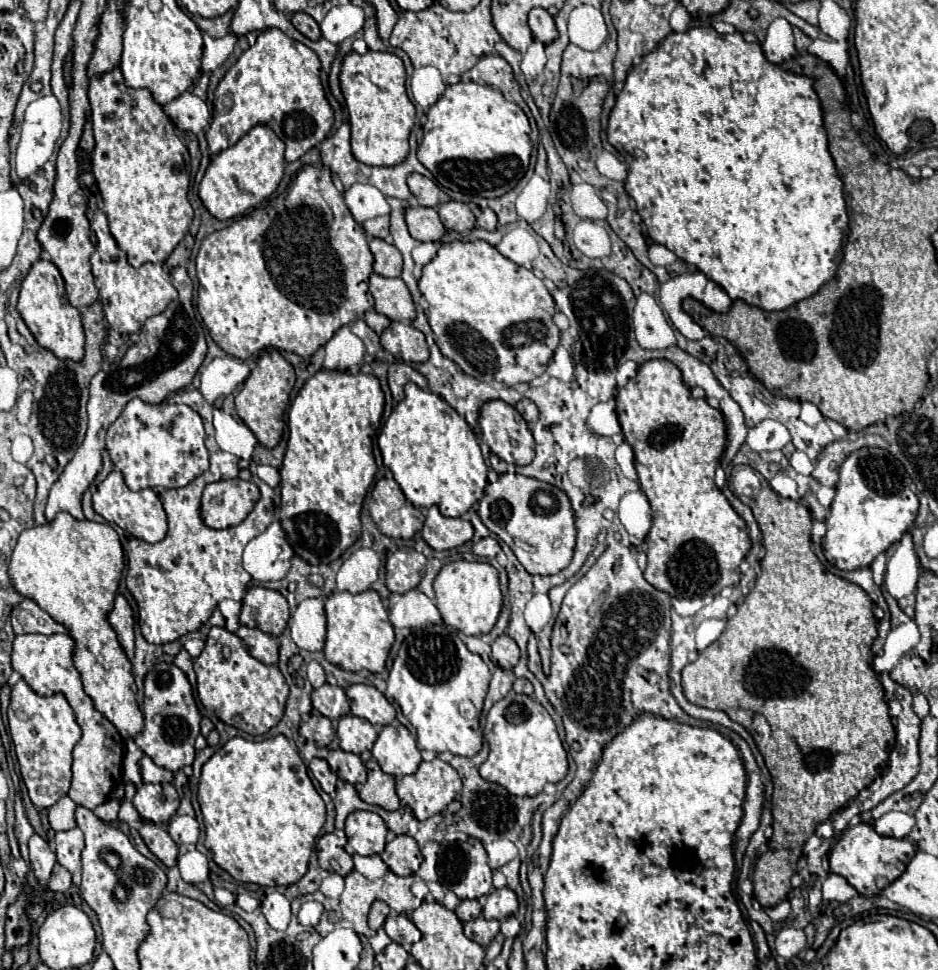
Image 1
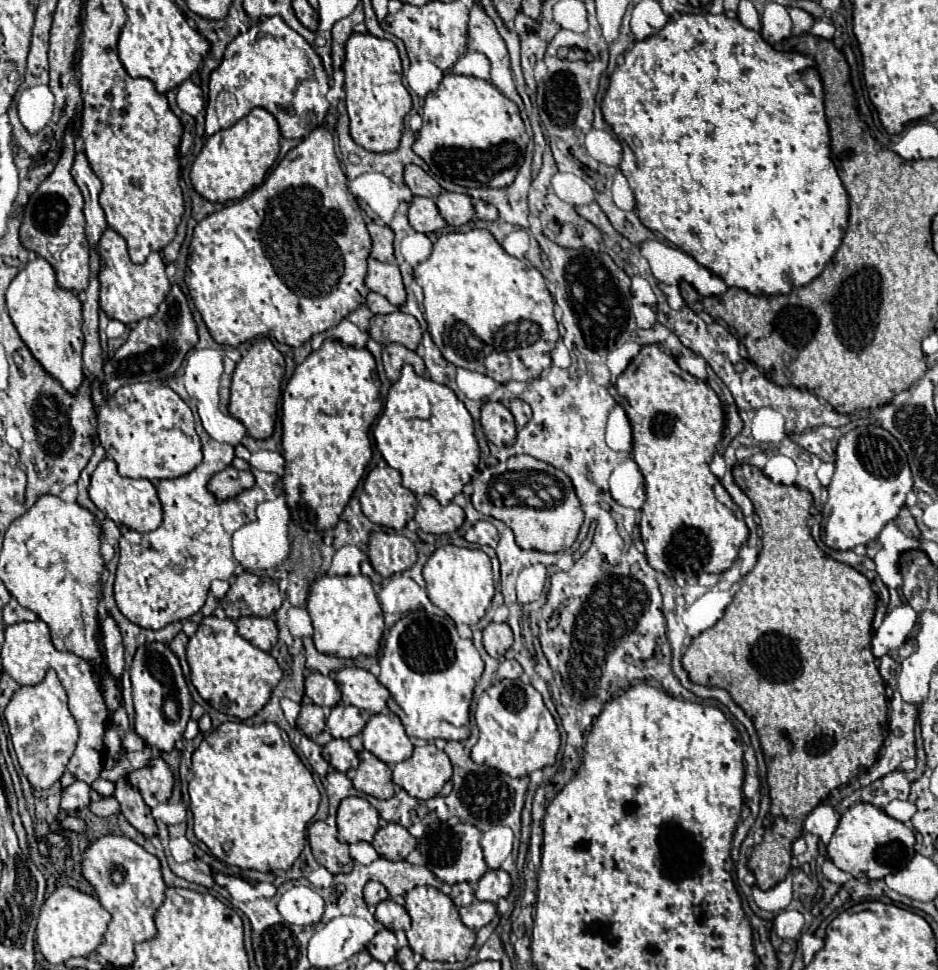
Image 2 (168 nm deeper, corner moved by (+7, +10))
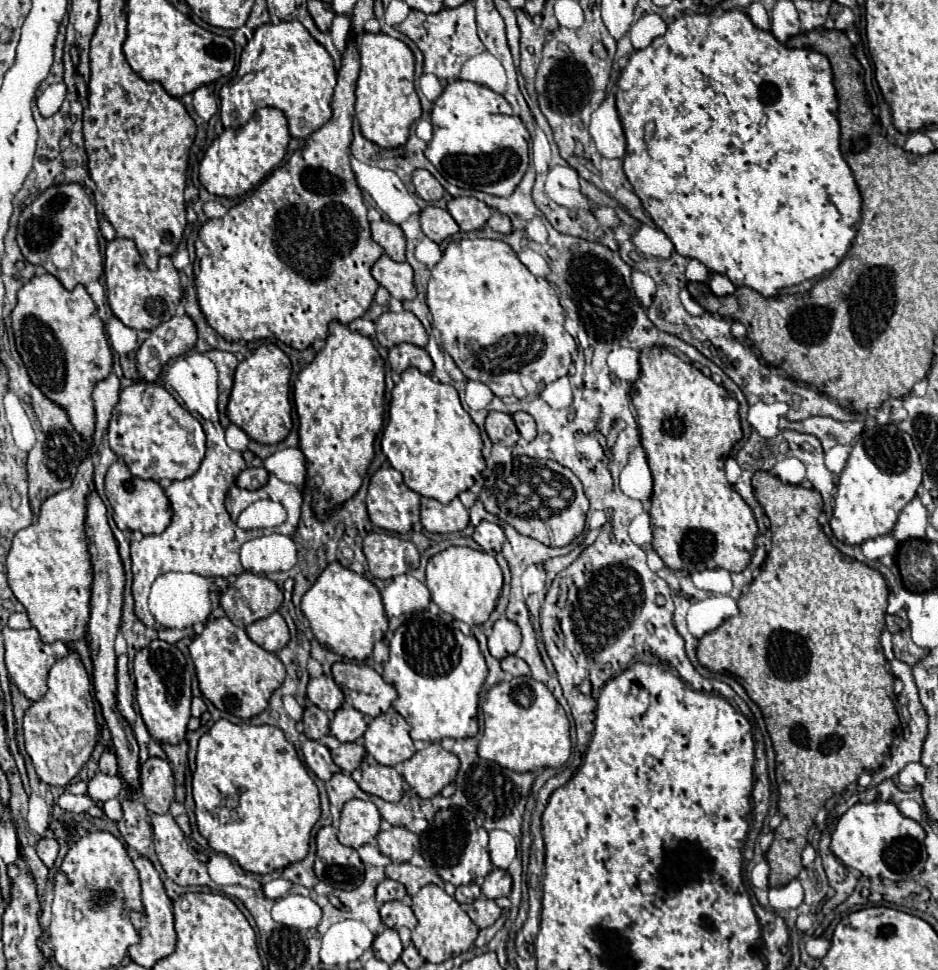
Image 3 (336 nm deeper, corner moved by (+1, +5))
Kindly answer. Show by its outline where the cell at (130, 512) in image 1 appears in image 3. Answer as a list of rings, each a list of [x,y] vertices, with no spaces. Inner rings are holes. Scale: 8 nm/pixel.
[[[116,461],[108,469],[106,497],[114,511],[112,517],[122,531],[130,529],[130,531],[140,531],[142,535],[152,535],[152,533],[162,533],[170,525],[172,507],[170,507],[168,497],[164,495],[164,489],[156,481],[144,481],[144,479],[134,477],[124,461]]]

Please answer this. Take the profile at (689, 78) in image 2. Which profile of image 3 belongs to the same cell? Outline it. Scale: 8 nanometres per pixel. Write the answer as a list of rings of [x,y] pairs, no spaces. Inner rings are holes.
[[[740,9],[724,11],[722,15],[686,13],[686,15],[676,17],[676,19],[668,25],[668,29],[666,29],[666,33],[664,33],[662,37],[656,37],[648,47],[638,49],[638,51],[634,51],[634,55],[630,55],[628,65],[622,69],[620,79],[618,79],[616,107],[618,107],[618,111],[620,111],[620,119],[622,119],[622,125],[624,125],[624,131],[626,131],[626,143],[628,143],[628,147],[626,147],[626,155],[624,155],[624,173],[626,173],[628,181],[632,183],[634,193],[640,197],[644,209],[650,213],[652,221],[656,223],[656,227],[660,227],[660,229],[666,233],[666,237],[674,243],[674,249],[676,249],[680,255],[684,255],[684,257],[692,257],[692,259],[698,259],[698,261],[704,263],[710,271],[720,273],[720,275],[726,275],[736,287],[746,285],[746,287],[752,287],[754,291],[762,293],[764,297],[776,297],[776,295],[778,295],[780,291],[784,291],[784,289],[790,289],[790,291],[800,289],[800,293],[808,291],[808,289],[810,289],[810,287],[812,287],[812,285],[814,285],[814,283],[816,283],[826,271],[830,273],[830,271],[842,261],[842,257],[848,253],[848,249],[850,249],[850,245],[852,245],[852,241],[854,241],[854,237],[856,237],[856,231],[858,231],[862,199],[860,199],[860,191],[858,191],[858,187],[856,187],[856,181],[852,181],[852,169],[848,167],[848,163],[844,161],[842,151],[840,151],[840,125],[838,125],[838,117],[836,117],[836,113],[838,113],[838,99],[836,99],[836,89],[834,89],[834,83],[832,83],[830,61],[828,61],[826,55],[816,53],[816,51],[812,51],[812,49],[788,49],[788,47],[782,45],[782,43],[780,43],[770,31],[758,29],[758,27],[750,21],[750,17],[748,17],[744,11],[740,11]],[[650,121],[654,121],[656,129],[654,129],[654,137],[652,137],[650,141],[646,141],[646,139],[644,139],[644,127],[646,127],[646,123],[650,123]]]

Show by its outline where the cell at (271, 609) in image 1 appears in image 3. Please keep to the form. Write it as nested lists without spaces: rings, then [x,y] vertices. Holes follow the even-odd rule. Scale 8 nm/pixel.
[[[244,571],[220,595],[220,605],[228,619],[242,627],[242,621],[250,625],[274,613],[282,605],[282,599],[282,591],[268,577]]]

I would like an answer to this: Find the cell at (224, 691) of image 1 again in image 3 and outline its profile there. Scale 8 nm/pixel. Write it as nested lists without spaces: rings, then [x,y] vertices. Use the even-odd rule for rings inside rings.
[[[228,617],[212,619],[204,631],[190,643],[190,657],[196,667],[200,691],[214,703],[216,709],[228,711],[234,717],[250,719],[268,707],[270,695],[284,683],[284,663],[274,653],[264,651],[260,645],[250,641],[242,627],[232,625]]]

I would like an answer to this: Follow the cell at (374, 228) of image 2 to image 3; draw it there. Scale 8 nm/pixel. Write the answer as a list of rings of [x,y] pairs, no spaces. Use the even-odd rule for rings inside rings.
[[[386,219],[372,223],[372,239],[382,245],[382,249],[394,261],[406,261],[406,239],[400,225],[390,223]]]

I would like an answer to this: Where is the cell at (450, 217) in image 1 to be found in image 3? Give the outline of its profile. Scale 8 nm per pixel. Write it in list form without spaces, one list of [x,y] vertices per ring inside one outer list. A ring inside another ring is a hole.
[[[454,197],[448,201],[448,213],[454,217],[462,231],[476,231],[486,225],[492,209],[476,197]]]

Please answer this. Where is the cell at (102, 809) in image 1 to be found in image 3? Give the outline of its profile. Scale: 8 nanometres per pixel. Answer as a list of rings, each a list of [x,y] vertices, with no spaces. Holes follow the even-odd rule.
[[[152,757],[140,765],[144,805],[152,813],[168,813],[174,799],[174,777],[168,761]]]

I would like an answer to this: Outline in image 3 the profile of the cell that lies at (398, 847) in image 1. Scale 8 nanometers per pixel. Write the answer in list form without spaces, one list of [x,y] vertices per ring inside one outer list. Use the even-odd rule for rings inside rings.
[[[392,827],[388,831],[380,831],[376,841],[378,841],[380,853],[394,863],[410,861],[412,855],[420,849],[418,835],[408,831],[406,827]]]

